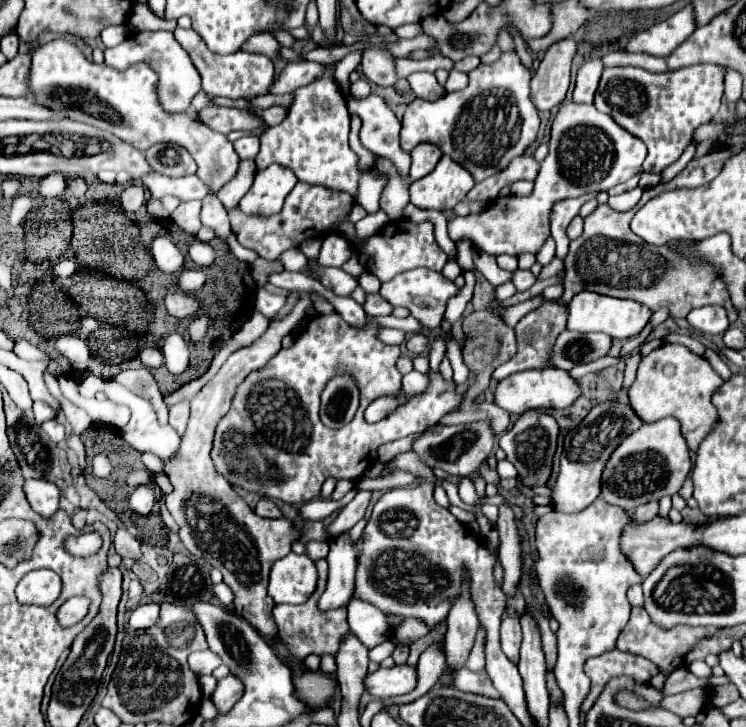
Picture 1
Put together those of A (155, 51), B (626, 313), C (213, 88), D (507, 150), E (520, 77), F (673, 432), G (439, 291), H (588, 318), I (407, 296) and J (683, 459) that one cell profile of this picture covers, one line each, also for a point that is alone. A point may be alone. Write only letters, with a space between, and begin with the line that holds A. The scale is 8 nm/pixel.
A
B H
C
D E
F J
G I

